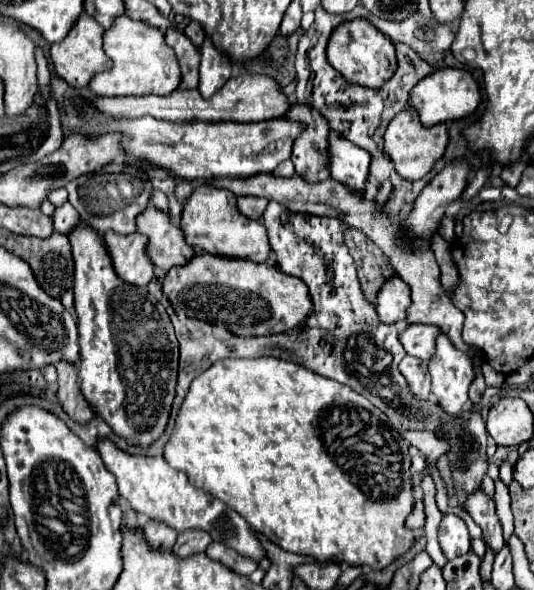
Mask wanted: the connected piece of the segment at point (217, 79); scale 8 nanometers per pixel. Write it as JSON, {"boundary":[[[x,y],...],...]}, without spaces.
{"boundary":[[[205,38],[201,46],[201,64],[199,64],[199,90],[205,98],[215,94],[233,74],[233,62],[227,54],[219,52],[211,38]]]}

